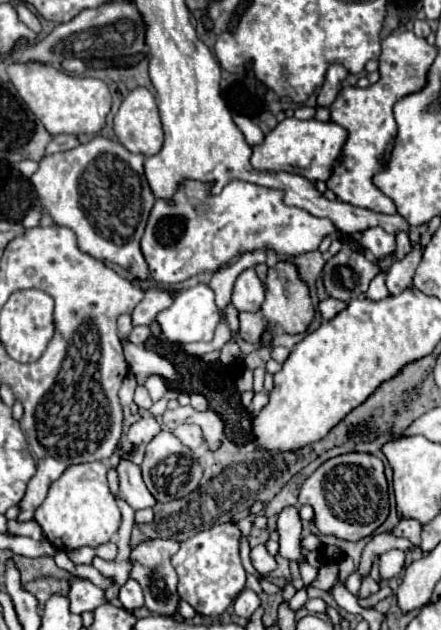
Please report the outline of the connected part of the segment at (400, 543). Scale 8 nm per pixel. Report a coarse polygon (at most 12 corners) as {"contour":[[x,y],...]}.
{"contour":[[389,533],[375,535],[363,551],[359,573],[367,575],[375,555],[409,549],[413,543]]}

